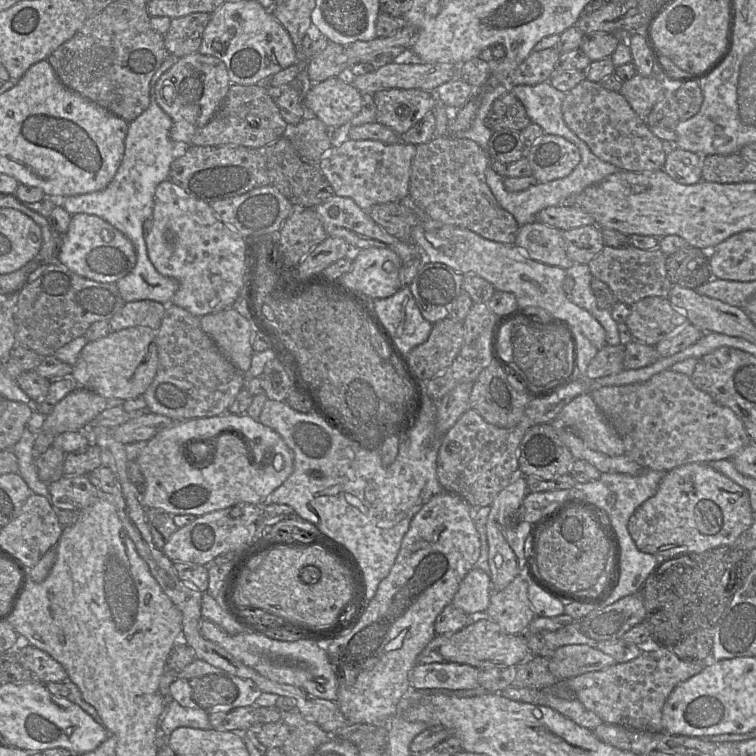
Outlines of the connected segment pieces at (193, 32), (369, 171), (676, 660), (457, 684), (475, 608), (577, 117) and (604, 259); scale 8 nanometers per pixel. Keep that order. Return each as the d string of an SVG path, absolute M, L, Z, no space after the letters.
M198 12L171 20L164 35L166 50L179 59L197 53L211 14Z
M346 136L336 142L331 150L318 162L318 165L334 190L334 194L349 197L365 211L376 204L406 200L409 195L411 164L416 146L399 141L385 144L377 140L352 140Z
M649 646L639 657L624 663L617 663L603 670L588 672L562 681L588 710L599 716L604 723L623 726L637 731L662 732L662 708L668 696L681 682L701 672L707 662L681 660L668 646Z
M455 662L417 663L409 674L411 689L474 689L479 685L480 669Z
M474 567L460 583L452 604L472 617L485 616L492 593L490 576Z
M583 80L573 89L565 93L562 102L562 115L566 125L590 148L592 153L605 162L617 166L620 170L646 172L662 170L669 148L655 136L626 98L619 92L604 89L600 83Z
M631 244L624 248L604 246L588 267L593 277L609 286L618 302L631 306L645 297L668 297L673 284L667 275L666 258L659 248L642 250Z

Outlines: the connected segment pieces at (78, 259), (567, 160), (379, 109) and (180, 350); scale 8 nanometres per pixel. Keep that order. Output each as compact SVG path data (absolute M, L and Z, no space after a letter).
M72 215L67 232L64 235L58 234L58 237L57 261L85 278L116 283L135 267L137 254L133 243L121 231L96 215Z
M544 134L526 150L532 175L540 183L569 175L581 160L579 149L558 135Z
M387 89L373 95L376 105L376 122L402 135L426 114L435 104L431 92L420 89Z
M170 303L156 331L157 373L143 393L148 412L178 421L224 414L241 389L244 373L228 361L202 330L200 318Z

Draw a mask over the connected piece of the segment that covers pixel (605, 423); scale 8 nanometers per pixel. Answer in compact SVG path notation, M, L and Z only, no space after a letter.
M590 394L575 397L561 410L556 421L575 432L592 450L609 456L625 453L622 438Z

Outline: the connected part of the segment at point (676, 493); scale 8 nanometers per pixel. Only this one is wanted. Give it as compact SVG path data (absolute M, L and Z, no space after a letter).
M688 463L665 472L653 496L631 515L627 528L636 547L657 558L671 559L681 554L701 553L719 546L733 545L750 527L753 511L746 489L707 463Z

